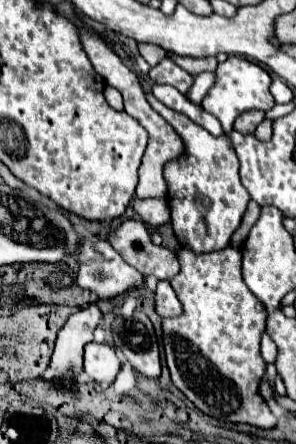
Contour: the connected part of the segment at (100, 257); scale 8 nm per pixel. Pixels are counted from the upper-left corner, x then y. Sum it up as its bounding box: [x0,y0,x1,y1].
[75,235,143,299]

